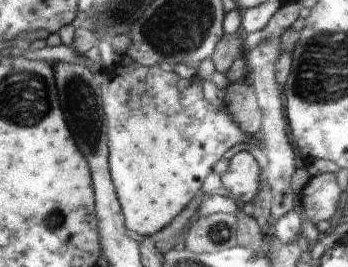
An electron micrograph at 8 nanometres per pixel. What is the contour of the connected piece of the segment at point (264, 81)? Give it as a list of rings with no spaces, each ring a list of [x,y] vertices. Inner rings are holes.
[[[278,36],[262,40],[254,50],[245,52],[246,65],[250,72],[250,84],[254,88],[258,108],[262,112],[260,131],[258,135],[261,150],[266,154],[266,180],[272,194],[270,213],[278,220],[286,216],[288,212],[293,212],[295,200],[292,192],[292,174],[298,170],[298,148],[292,148],[286,135],[286,118],[283,112],[283,88],[276,80],[276,62],[280,57],[280,42]]]

